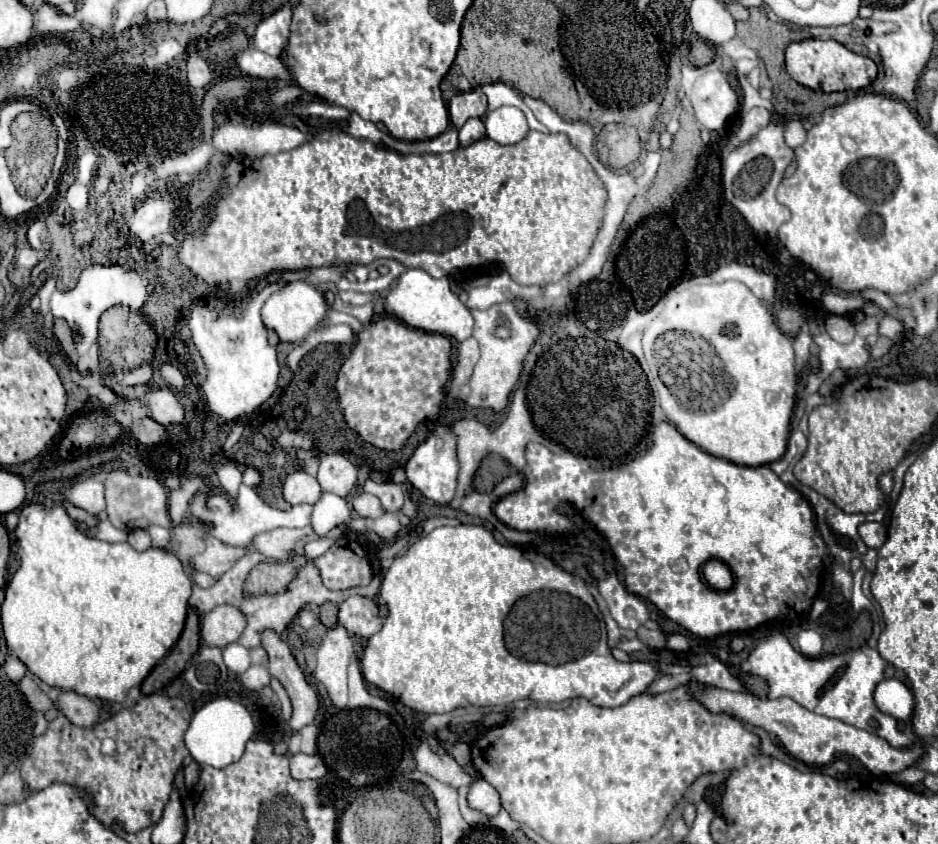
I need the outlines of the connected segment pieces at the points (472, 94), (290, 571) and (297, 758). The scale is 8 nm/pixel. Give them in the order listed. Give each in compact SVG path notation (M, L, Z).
M480 90L460 92L448 104L450 122L458 130L462 128L462 124L468 118L482 118L486 114L486 110L488 110L488 100L486 100L486 94L482 94Z
M296 556L294 562L284 564L284 566L274 566L274 564L258 564L248 580L244 590L248 594L266 594L266 592L282 592L286 588L286 584L292 580L292 576L296 574L298 566L304 562L304 556Z
M294 754L290 756L290 772L298 780L312 780L322 778L328 774L328 768L324 766L324 760L320 754Z

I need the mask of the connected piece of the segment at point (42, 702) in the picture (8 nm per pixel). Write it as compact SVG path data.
M24 676L20 680L20 690L22 694L26 696L28 704L34 708L34 710L40 710L40 712L46 712L54 706L54 702L44 694L44 690L36 684L36 680L32 676Z

